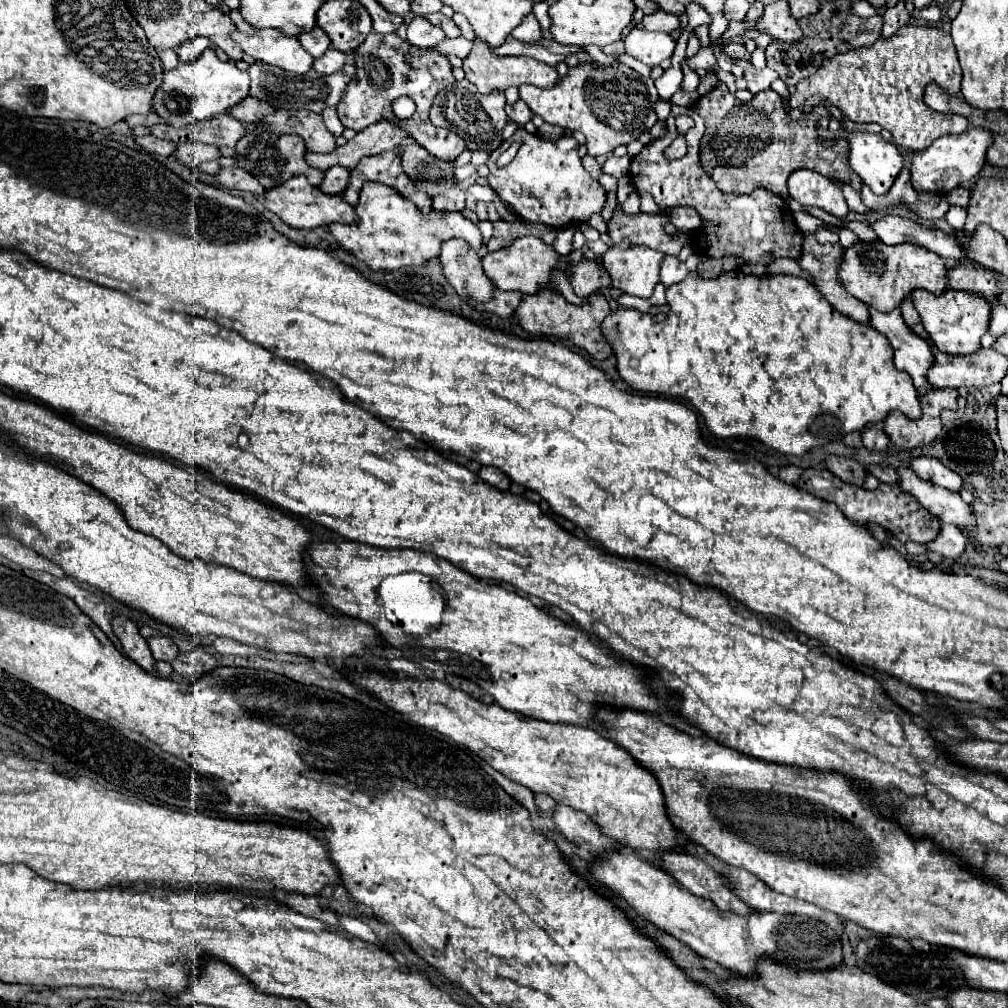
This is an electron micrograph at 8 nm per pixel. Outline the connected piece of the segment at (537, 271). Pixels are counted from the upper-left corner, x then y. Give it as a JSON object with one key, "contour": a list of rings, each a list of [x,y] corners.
{"contour":[[[519,237],[509,247],[503,247],[499,251],[487,253],[481,263],[487,273],[487,277],[503,291],[521,291],[521,293],[537,293],[539,287],[551,287],[549,273],[557,267],[557,251],[553,245],[545,245],[537,237]]]}

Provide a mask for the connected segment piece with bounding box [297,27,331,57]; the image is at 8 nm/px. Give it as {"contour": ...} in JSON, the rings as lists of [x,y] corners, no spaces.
{"contour":[[[319,27],[311,29],[311,33],[299,33],[297,39],[301,41],[301,45],[303,45],[303,47],[313,55],[313,57],[323,55],[323,53],[327,51],[327,47],[331,45],[329,37],[327,37]]]}

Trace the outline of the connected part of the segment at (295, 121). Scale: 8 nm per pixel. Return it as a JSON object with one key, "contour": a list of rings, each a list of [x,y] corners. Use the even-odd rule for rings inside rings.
{"contour":[[[277,109],[265,123],[269,123],[275,133],[295,133],[303,137],[309,151],[331,153],[337,147],[335,137],[329,133],[319,113],[305,109]]]}

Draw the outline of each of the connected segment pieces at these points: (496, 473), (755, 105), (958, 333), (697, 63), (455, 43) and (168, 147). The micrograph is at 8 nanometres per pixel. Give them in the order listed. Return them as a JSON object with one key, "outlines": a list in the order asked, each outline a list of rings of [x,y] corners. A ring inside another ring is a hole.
{"outlines":[[[[481,467],[479,471],[479,477],[491,485],[491,487],[497,487],[499,491],[507,491],[509,485],[511,485],[511,479],[507,479],[507,475],[503,475],[499,469],[495,467]]],[[[719,83],[711,93],[703,95],[695,105],[693,111],[699,113],[705,119],[705,135],[701,139],[701,165],[703,169],[707,169],[707,173],[713,177],[713,181],[717,183],[717,187],[723,193],[749,193],[753,191],[757,185],[765,185],[767,189],[771,189],[773,193],[777,193],[779,197],[787,199],[787,177],[789,173],[797,171],[797,169],[815,169],[819,173],[823,173],[825,177],[831,179],[839,179],[839,181],[847,181],[853,189],[861,189],[861,181],[859,177],[851,171],[849,161],[847,161],[847,141],[839,139],[837,145],[825,149],[819,143],[819,135],[817,135],[817,121],[819,121],[819,111],[813,109],[809,113],[803,113],[799,119],[793,119],[781,105],[779,95],[773,89],[761,91],[759,95],[755,95],[749,103],[739,101],[725,83]]],[[[917,289],[915,293],[911,293],[911,299],[907,297],[907,301],[903,301],[903,305],[899,309],[903,313],[905,323],[919,337],[925,339],[929,333],[929,337],[935,341],[939,351],[949,353],[949,355],[971,355],[971,353],[979,351],[979,347],[981,347],[979,339],[989,327],[989,311],[991,311],[989,301],[985,297],[979,297],[977,293],[963,293],[963,291],[953,291],[953,289],[945,289],[943,295],[933,295],[933,293],[927,293],[925,289]]],[[[707,45],[703,47],[695,57],[687,59],[689,61],[689,67],[691,69],[713,69],[717,65],[717,59],[715,59],[715,45]]],[[[455,37],[455,39],[447,39],[447,41],[441,41],[435,49],[443,55],[457,55],[459,59],[465,59],[467,53],[471,51],[471,45],[473,41],[465,39],[465,37]]],[[[141,135],[141,137],[135,137],[135,141],[137,141],[137,145],[141,145],[153,157],[169,157],[177,147],[175,143],[163,141],[163,139],[155,139],[153,135]]]]}

